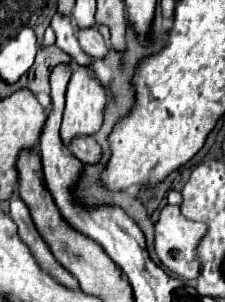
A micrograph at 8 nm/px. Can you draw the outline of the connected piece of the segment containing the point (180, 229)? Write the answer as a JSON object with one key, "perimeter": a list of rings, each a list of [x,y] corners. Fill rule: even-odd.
{"perimeter":[[[166,205],[156,223],[156,255],[178,277],[196,279],[200,271],[196,247],[202,235],[206,235],[204,223],[190,221],[180,213],[180,207]]]}

